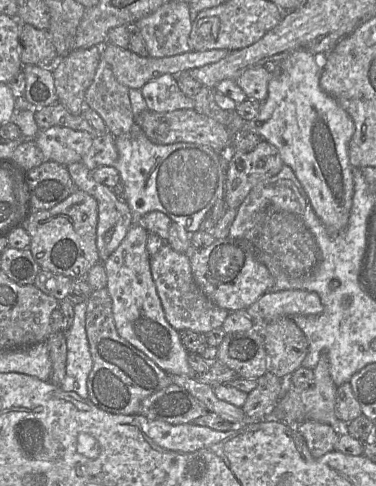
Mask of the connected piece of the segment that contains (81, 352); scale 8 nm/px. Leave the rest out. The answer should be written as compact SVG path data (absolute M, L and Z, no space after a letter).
M86 301L74 305L73 322L65 332L67 344L66 375L60 384L63 391L74 391L84 399L89 398L87 379L93 367L85 327L86 309Z

